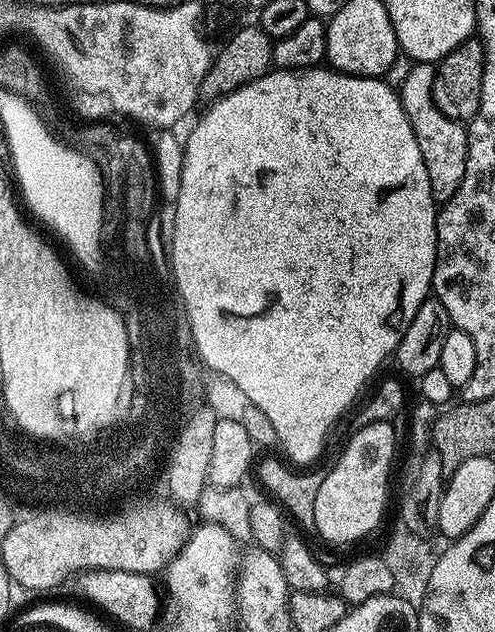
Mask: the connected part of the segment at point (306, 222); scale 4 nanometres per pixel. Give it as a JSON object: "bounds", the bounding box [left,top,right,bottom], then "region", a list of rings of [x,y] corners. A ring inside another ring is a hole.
{"bounds":[170,65,438,468],"region":[[[327,65],[308,66],[304,70],[282,70],[279,68],[269,69],[268,73],[244,86],[237,87],[228,93],[219,95],[208,106],[208,111],[197,120],[188,134],[188,139],[183,139],[184,159],[182,160],[182,176],[178,196],[174,199],[176,215],[172,218],[172,230],[170,226],[170,277],[175,285],[176,291],[181,294],[182,304],[185,305],[186,316],[189,318],[189,328],[193,334],[195,352],[200,360],[220,360],[220,375],[225,383],[237,386],[244,398],[254,400],[262,412],[274,424],[276,441],[279,449],[284,449],[289,463],[300,468],[308,468],[316,461],[324,450],[324,441],[332,430],[332,425],[347,412],[348,409],[357,405],[356,397],[364,390],[364,385],[376,374],[376,369],[384,361],[391,359],[396,352],[396,346],[402,340],[406,328],[410,328],[410,320],[414,320],[414,312],[429,297],[432,288],[432,277],[436,267],[436,216],[438,203],[430,192],[430,176],[426,176],[426,164],[422,160],[422,152],[418,152],[418,140],[414,136],[414,128],[410,128],[410,120],[406,120],[406,112],[400,103],[399,93],[387,85],[380,78],[359,78],[356,74],[343,74],[340,70],[333,70]]]}

